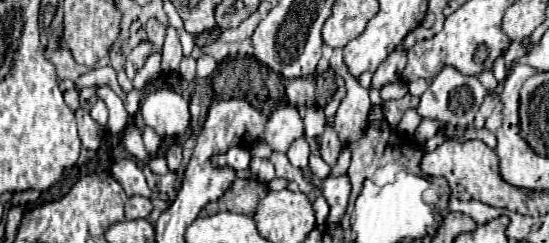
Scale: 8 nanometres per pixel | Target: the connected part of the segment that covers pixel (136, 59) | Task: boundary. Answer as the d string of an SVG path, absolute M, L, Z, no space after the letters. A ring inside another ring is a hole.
M149 41L139 43L139 45L129 53L127 63L125 63L125 71L127 71L127 77L129 77L129 79L133 79L133 77L135 77L137 69L141 69L141 67L143 67L145 59L147 59L151 53L153 53L153 47L151 47L151 43L149 43Z

